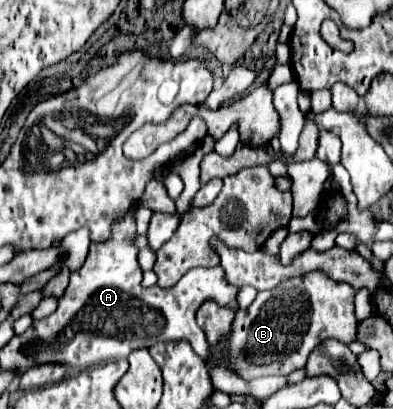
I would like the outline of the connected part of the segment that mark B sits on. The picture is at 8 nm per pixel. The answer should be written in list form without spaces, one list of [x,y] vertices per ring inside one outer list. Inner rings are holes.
[[[308,273],[306,277],[294,277],[290,281],[284,281],[282,285],[278,285],[278,289],[258,293],[254,303],[246,311],[238,309],[228,339],[220,345],[210,347],[206,367],[210,369],[214,365],[222,365],[242,379],[254,379],[262,375],[290,375],[292,371],[302,369],[306,365],[306,359],[312,349],[324,339],[334,337],[350,345],[356,339],[356,327],[358,325],[354,319],[354,291],[350,289],[350,285],[336,283],[324,273]]]

